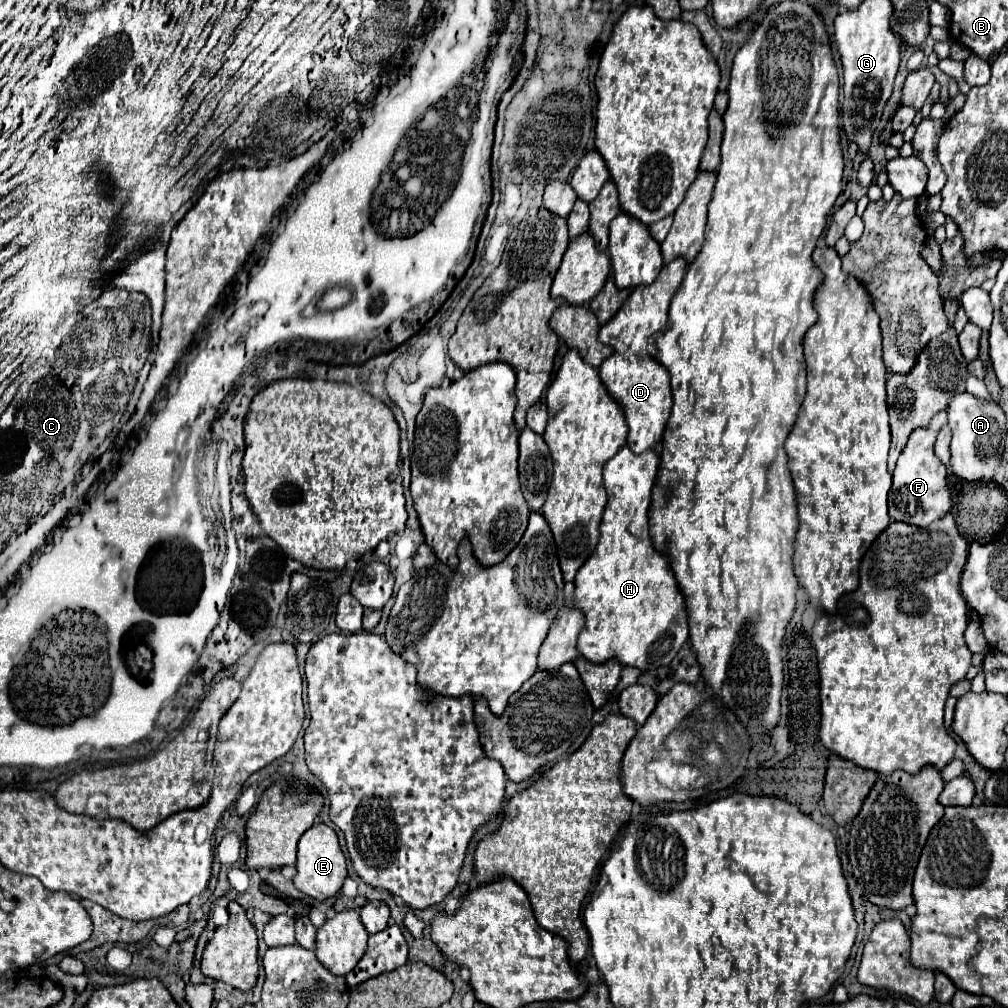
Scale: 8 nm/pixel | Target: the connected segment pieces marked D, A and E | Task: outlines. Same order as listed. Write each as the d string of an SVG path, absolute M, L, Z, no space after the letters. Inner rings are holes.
M683 256L675 258L671 264L665 264L657 280L649 286L637 286L633 294L625 300L621 310L615 314L615 318L611 318L611 322L601 326L599 330L599 340L603 344L613 346L615 350L613 356L609 356L599 366L599 376L607 386L607 390L611 390L611 394L619 400L619 404L625 410L629 426L627 444L635 454L655 448L661 442L661 436L665 432L673 408L669 372L665 366L661 366L661 362L649 356L647 340L667 324L669 302L677 292L677 288L681 286L685 272L687 272L687 260Z
M955 394L955 398L947 406L949 428L953 432L951 440L951 462L949 472L963 480L993 480L995 468L999 466L1003 448L1005 448L1005 412L987 400L979 400L973 394Z
M321 822L313 824L299 840L295 868L297 868L297 876L293 878L293 882L295 882L297 890L301 890L303 894L307 894L315 900L327 900L331 896L337 896L347 878L347 860L339 846L339 838L337 838L335 830Z

